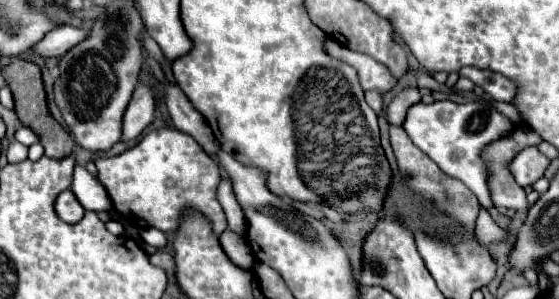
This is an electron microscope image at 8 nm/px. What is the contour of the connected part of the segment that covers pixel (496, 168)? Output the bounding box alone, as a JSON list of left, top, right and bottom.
[483,125,541,211]

